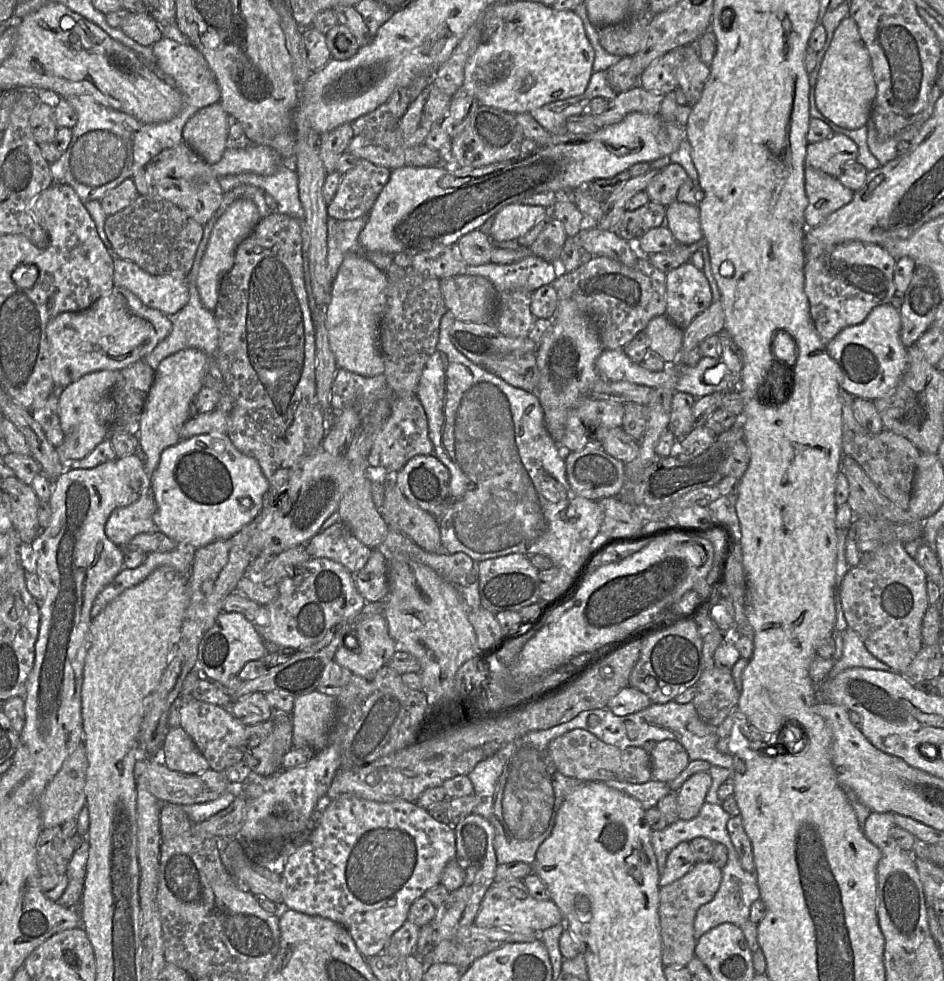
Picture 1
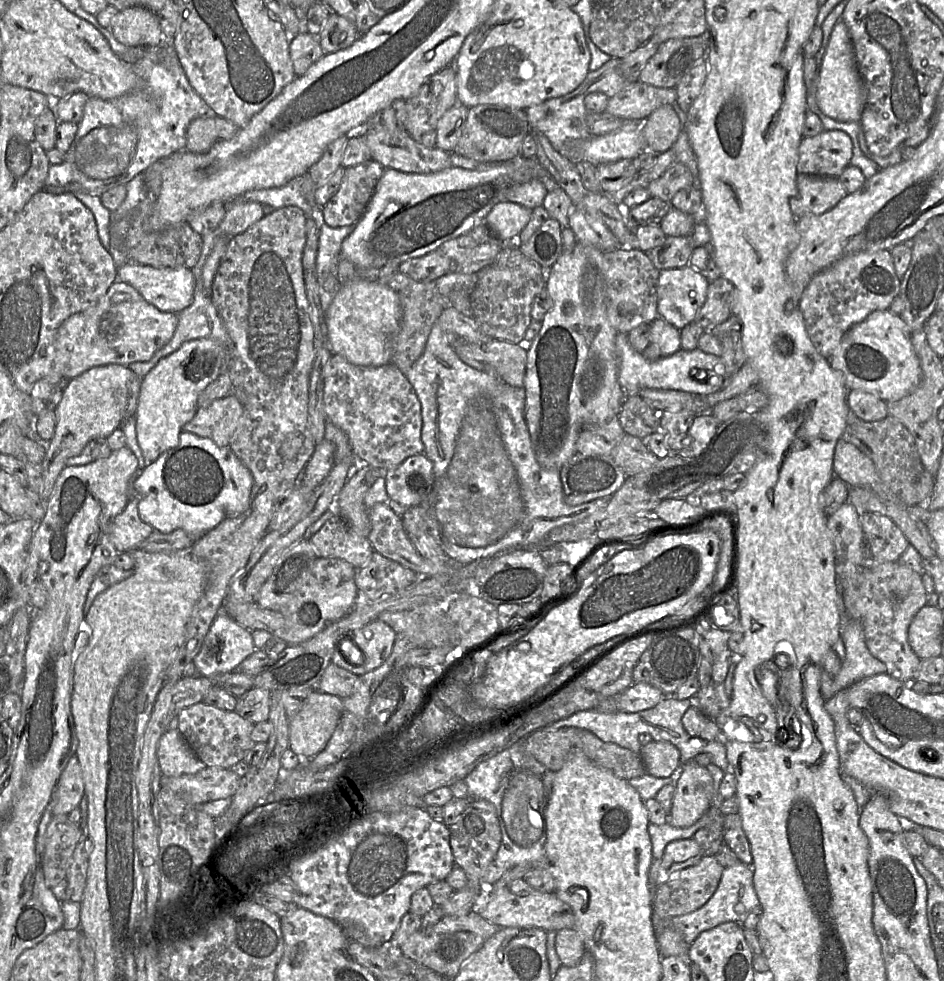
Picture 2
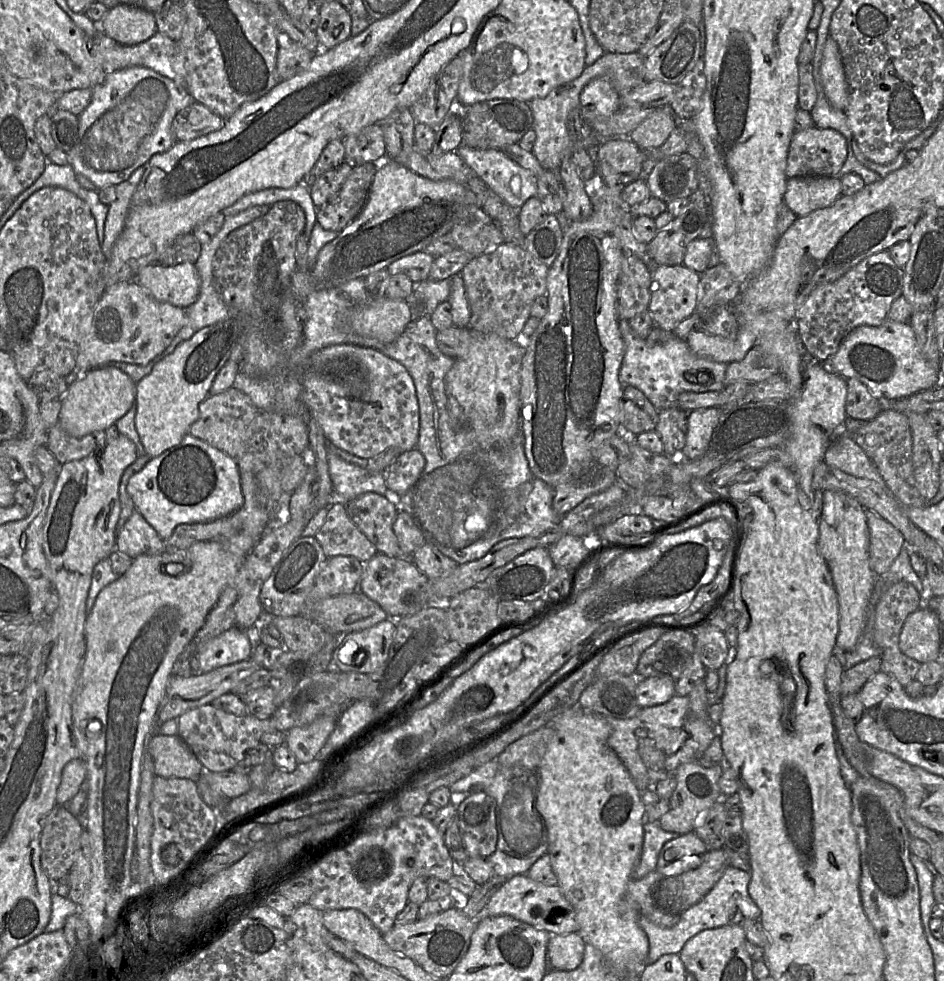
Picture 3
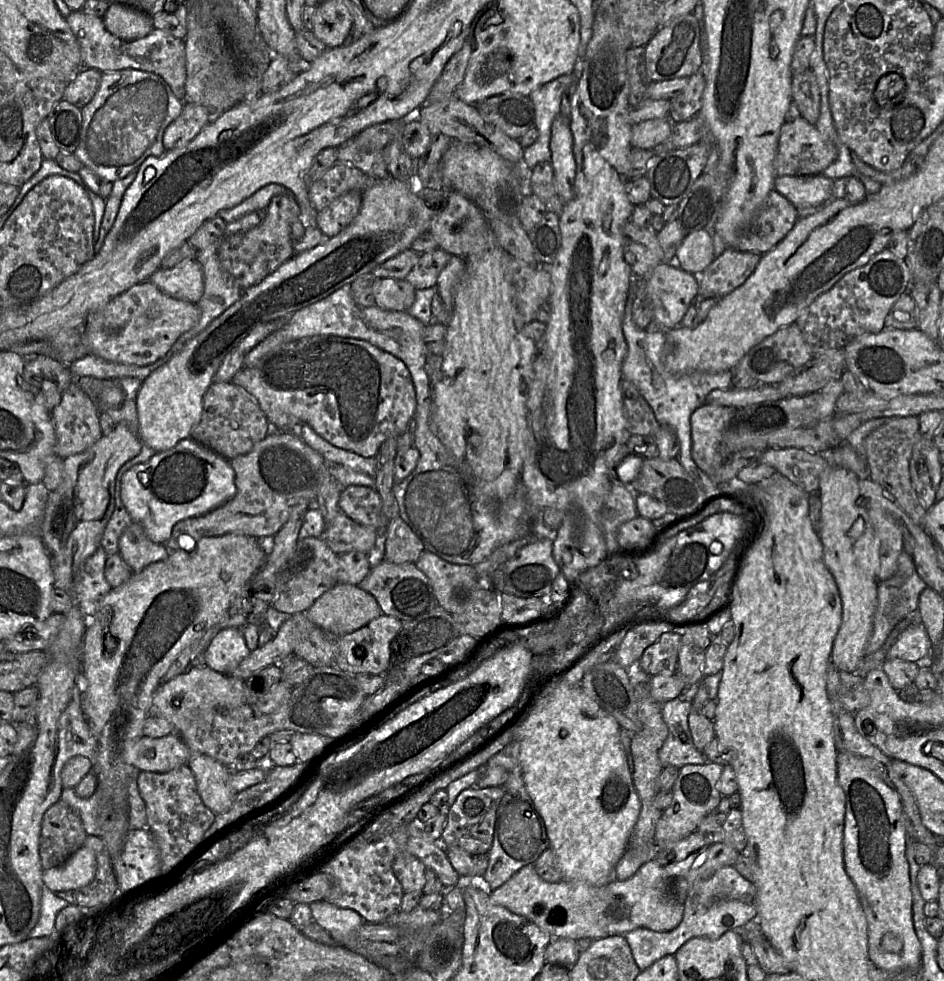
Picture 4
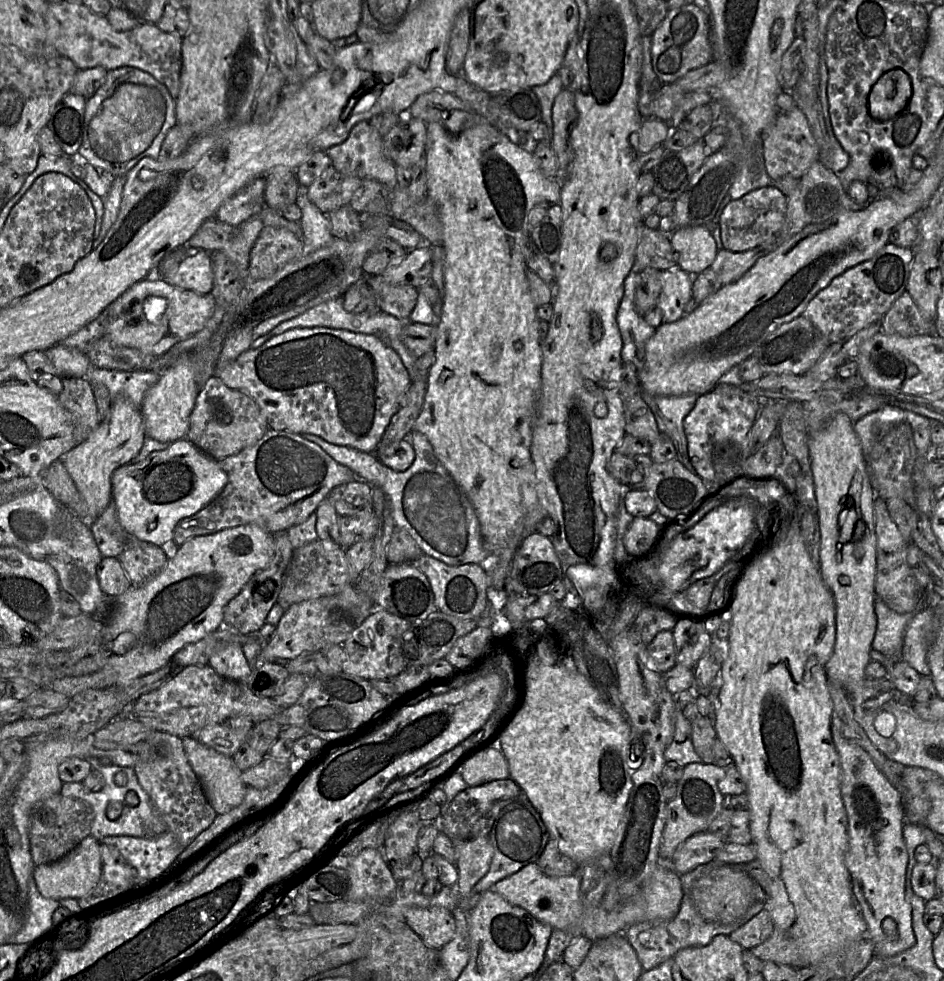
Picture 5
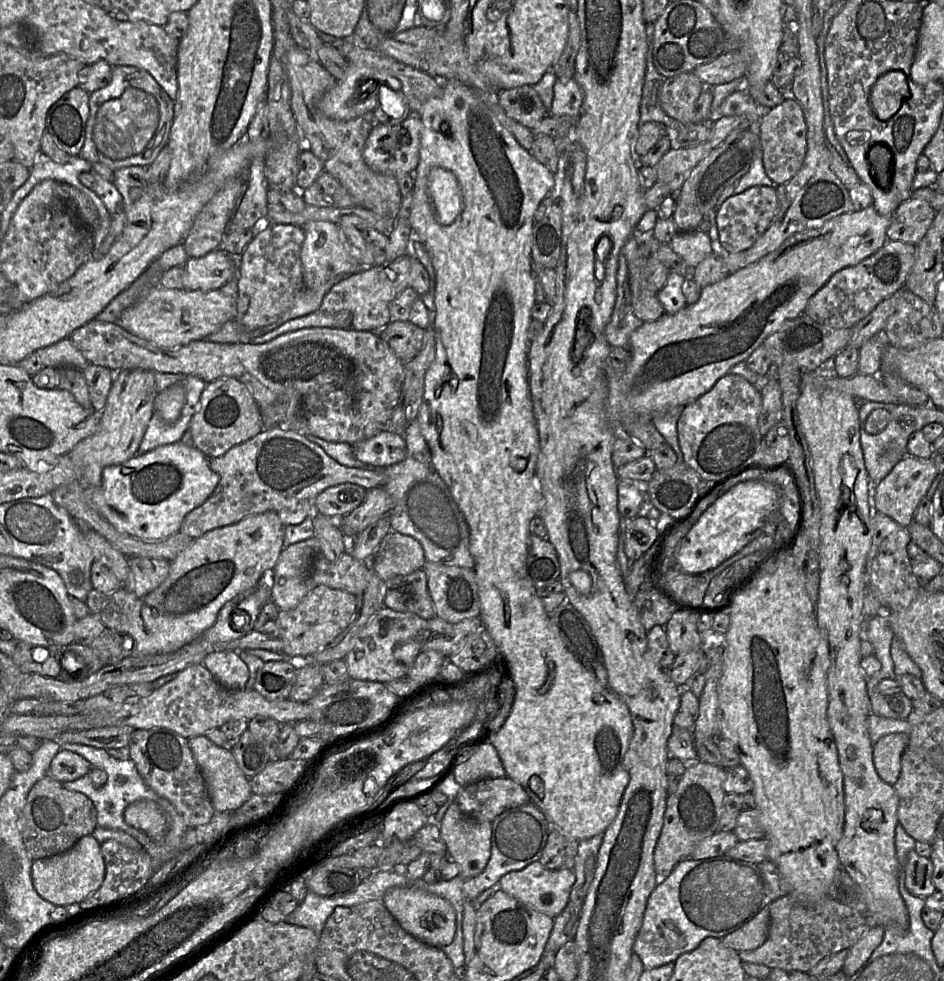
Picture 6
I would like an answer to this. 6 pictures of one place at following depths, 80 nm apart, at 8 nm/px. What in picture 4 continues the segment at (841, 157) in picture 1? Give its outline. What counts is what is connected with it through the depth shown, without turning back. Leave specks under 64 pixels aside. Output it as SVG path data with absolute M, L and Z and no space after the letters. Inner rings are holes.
M801 116L792 122L785 122L780 130L774 169L777 176L810 176L823 174L838 156L836 146L825 139L816 126Z

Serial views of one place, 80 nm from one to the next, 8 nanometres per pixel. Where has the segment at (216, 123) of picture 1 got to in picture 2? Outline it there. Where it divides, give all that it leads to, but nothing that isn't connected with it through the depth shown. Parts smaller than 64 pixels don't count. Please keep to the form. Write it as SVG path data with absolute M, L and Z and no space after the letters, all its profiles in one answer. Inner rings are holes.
M210 113L195 118L186 130L186 150L202 154L211 149L219 140L215 126L215 116Z

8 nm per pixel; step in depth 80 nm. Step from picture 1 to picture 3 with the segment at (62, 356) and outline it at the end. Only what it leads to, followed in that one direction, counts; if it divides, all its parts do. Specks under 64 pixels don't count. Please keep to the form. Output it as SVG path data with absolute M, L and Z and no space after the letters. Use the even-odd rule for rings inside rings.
M135 280L114 284L107 287L100 301L88 313L80 325L80 341L75 368L77 376L111 363L126 362L146 365L162 353L187 322L186 310L167 302L156 300Z

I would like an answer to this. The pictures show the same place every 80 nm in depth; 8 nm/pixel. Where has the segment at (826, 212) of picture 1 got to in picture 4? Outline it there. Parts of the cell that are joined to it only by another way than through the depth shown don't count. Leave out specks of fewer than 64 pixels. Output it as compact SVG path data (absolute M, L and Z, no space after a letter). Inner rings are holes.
M777 176L774 188L797 209L819 208L834 198L834 180L824 176Z

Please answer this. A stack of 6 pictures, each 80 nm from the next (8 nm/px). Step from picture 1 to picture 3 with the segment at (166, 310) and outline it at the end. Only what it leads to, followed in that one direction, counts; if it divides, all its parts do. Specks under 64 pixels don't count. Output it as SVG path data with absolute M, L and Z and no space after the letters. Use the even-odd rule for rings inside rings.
M180 263L174 266L150 264L142 268L134 279L156 300L186 309L193 305L200 293L200 277L194 263Z

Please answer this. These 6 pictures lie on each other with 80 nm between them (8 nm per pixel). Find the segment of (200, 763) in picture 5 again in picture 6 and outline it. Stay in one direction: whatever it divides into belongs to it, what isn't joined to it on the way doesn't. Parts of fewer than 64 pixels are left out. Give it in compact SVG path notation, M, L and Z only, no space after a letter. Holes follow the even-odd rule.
M205 735L189 738L189 746L207 785L214 809L234 812L252 795L250 778L240 769L231 748L216 745Z

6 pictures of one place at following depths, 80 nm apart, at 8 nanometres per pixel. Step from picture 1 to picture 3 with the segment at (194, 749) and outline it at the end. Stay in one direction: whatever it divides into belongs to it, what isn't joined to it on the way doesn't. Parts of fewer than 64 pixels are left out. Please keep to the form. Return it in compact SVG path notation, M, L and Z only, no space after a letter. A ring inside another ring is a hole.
M151 735L146 752L153 759L156 776L196 780L203 773L201 763L179 735Z

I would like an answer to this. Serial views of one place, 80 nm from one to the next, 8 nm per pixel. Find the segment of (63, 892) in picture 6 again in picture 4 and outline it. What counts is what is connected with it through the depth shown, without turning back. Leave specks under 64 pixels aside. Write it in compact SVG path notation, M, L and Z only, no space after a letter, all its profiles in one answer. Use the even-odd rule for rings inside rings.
M80 847L66 862L43 871L43 884L52 892L75 891L90 884L96 874L97 860L94 852Z

